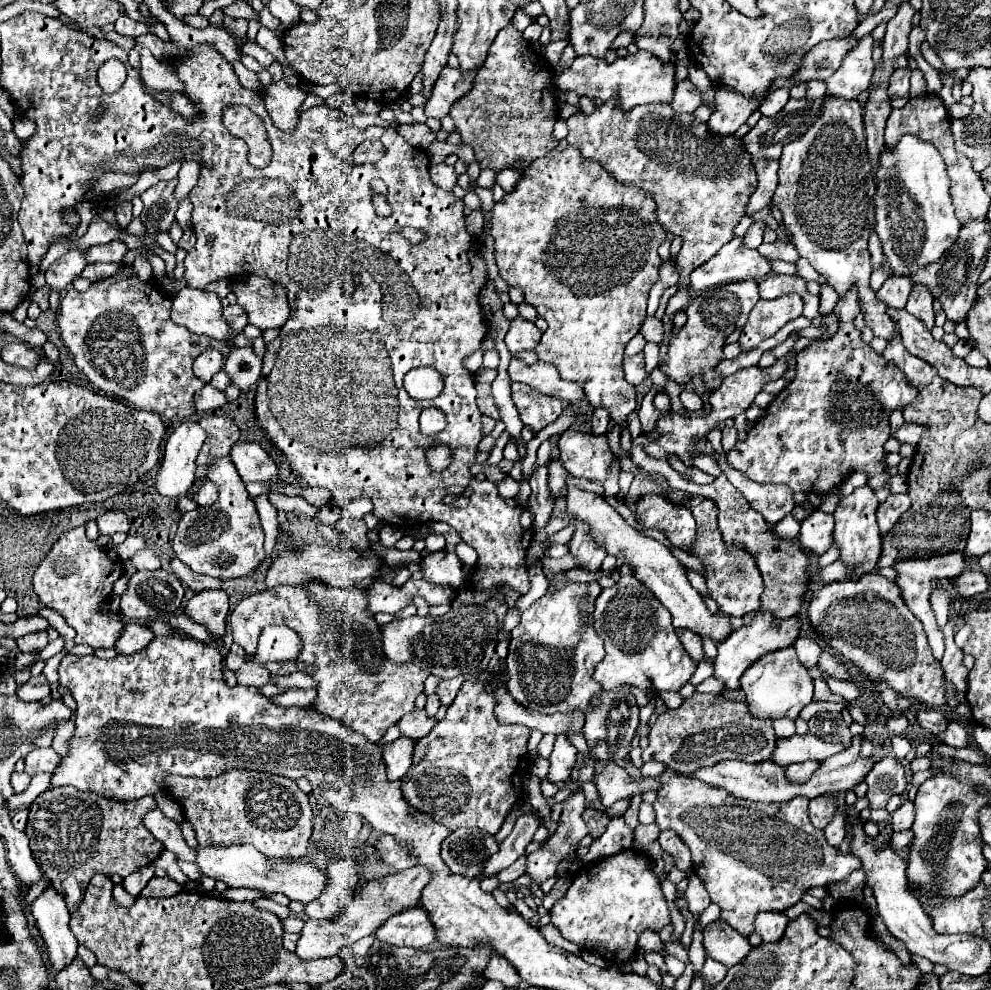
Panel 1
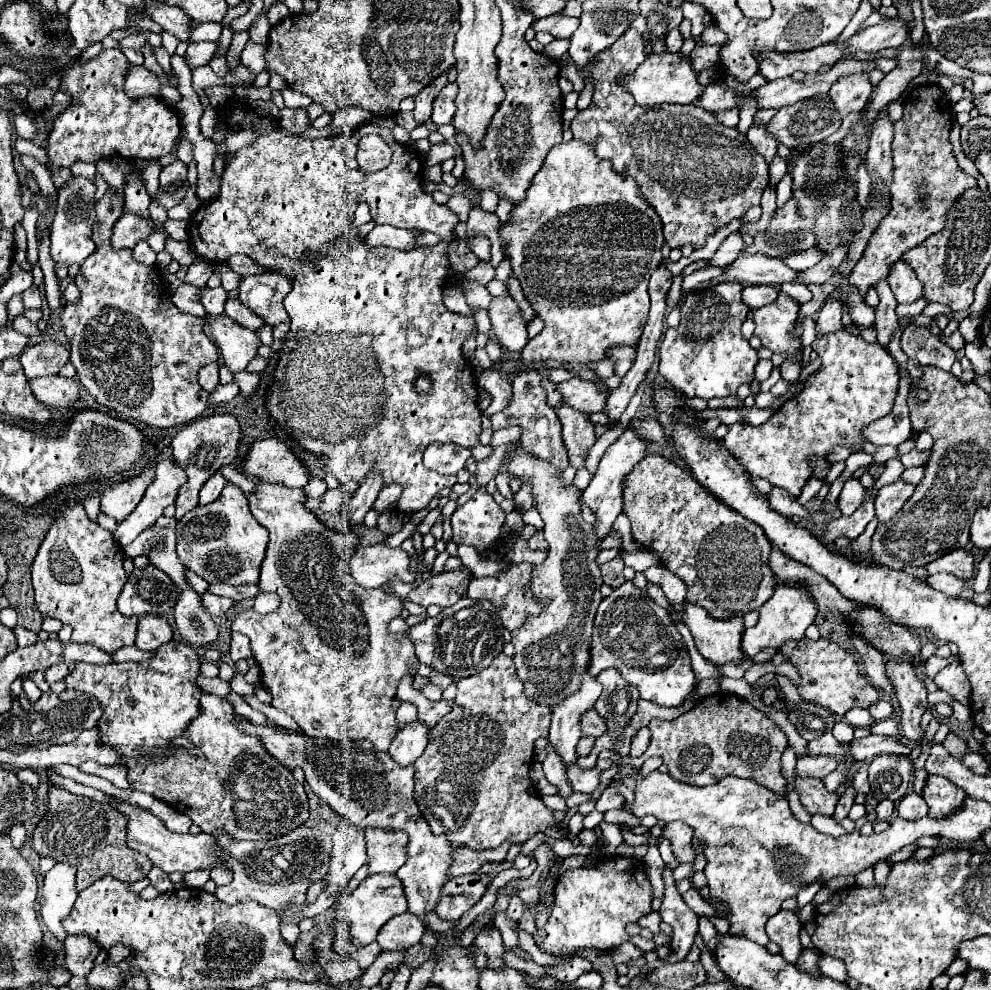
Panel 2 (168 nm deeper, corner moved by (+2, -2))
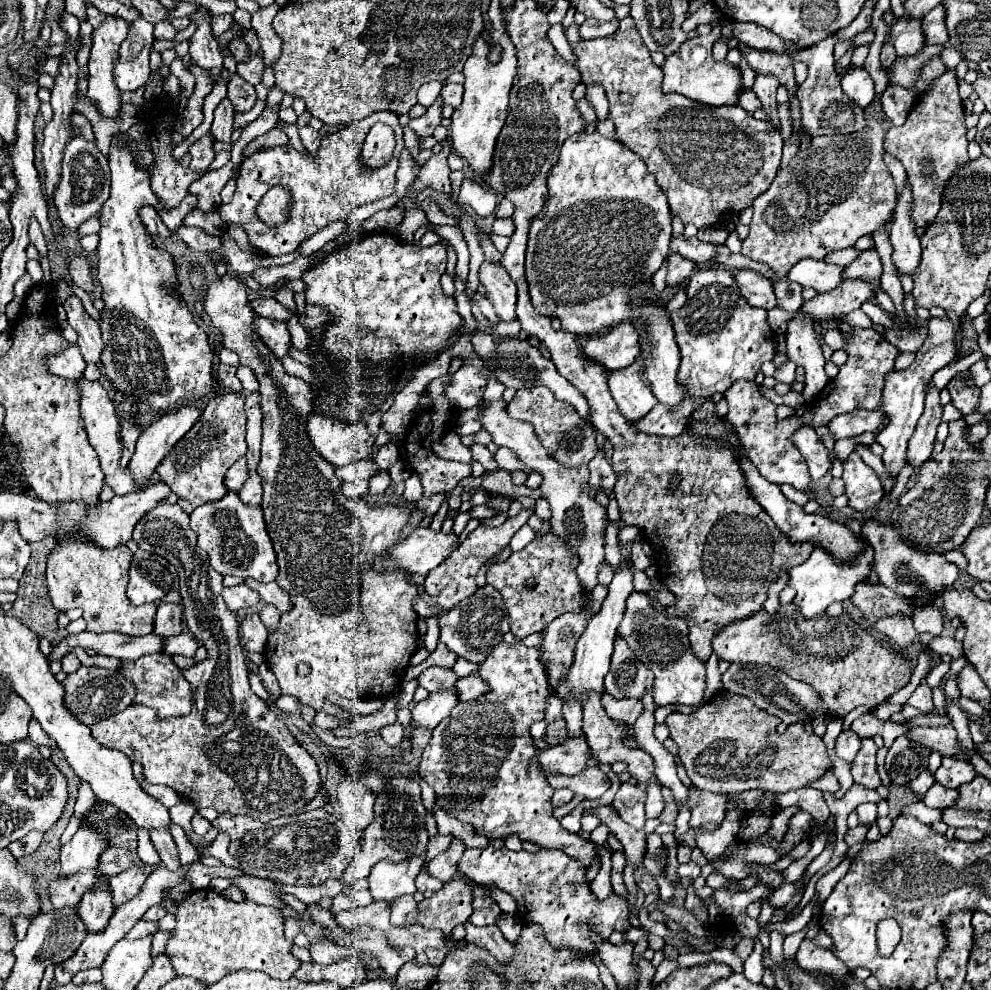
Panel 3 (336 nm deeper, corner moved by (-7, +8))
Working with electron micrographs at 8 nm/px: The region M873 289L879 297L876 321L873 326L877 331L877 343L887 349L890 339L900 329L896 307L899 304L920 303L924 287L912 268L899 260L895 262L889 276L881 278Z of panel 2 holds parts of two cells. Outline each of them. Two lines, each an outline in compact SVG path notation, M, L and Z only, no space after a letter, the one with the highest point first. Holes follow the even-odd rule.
M904 261L895 262L893 270L889 272L889 285L898 304L920 303L923 298L924 287L921 281Z
M889 276L883 277L875 283L873 289L879 297L879 303L876 306L876 321L873 325L877 331L877 343L887 349L890 339L898 333L900 322L896 314L896 307L899 305L892 288L889 285Z

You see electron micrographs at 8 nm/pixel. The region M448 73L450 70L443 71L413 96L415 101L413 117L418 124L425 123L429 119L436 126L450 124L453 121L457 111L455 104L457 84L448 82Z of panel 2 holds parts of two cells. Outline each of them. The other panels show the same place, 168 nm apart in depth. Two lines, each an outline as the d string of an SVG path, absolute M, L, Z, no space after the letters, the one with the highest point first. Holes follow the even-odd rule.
M450 70L443 71L438 77L433 78L432 82L425 85L424 89L420 90L418 94L413 96L415 101L413 117L415 117L418 124L425 123L430 119L434 99L436 99L441 89L449 83L448 73L450 73Z
M448 83L437 94L433 102L433 111L431 113L431 121L434 125L450 124L453 121L454 114L457 108L455 104L455 97L457 94L457 84Z

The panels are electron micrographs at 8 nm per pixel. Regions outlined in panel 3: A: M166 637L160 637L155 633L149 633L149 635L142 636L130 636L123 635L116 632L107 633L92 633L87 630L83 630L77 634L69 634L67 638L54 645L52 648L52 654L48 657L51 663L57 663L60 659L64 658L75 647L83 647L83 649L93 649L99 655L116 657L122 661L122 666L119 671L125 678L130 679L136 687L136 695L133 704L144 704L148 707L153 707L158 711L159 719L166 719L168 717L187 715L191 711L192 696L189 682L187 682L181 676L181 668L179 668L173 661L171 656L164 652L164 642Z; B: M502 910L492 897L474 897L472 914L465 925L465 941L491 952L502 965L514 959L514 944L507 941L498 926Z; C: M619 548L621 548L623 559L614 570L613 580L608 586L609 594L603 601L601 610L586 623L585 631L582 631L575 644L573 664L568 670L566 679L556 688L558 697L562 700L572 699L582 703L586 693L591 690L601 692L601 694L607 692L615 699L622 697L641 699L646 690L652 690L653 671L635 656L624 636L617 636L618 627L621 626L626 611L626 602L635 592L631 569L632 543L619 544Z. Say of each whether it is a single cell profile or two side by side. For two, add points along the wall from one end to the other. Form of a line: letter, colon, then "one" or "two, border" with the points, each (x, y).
A: two, border (163, 652), (142, 654), (134, 660), (122, 661)
B: two, border (469, 920), (478, 926), (497, 925)
C: two, border (616, 635), (609, 660), (609, 669), (603, 677), (604, 691)

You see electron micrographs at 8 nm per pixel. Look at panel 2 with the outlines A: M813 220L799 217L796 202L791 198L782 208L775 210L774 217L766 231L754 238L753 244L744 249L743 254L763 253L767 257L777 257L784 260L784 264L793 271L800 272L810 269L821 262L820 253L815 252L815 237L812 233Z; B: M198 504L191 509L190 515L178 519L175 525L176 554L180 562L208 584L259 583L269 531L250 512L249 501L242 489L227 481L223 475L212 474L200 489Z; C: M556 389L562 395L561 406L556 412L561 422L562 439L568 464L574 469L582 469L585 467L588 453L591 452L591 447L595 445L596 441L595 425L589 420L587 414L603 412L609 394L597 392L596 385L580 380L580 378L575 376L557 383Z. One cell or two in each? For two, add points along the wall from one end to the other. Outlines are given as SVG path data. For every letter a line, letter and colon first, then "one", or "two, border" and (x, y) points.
A: two, border (812, 248), (791, 252), (781, 258)
B: two, border (227, 481), (214, 500), (199, 506)
C: two, border (562, 401), (574, 408), (586, 414)

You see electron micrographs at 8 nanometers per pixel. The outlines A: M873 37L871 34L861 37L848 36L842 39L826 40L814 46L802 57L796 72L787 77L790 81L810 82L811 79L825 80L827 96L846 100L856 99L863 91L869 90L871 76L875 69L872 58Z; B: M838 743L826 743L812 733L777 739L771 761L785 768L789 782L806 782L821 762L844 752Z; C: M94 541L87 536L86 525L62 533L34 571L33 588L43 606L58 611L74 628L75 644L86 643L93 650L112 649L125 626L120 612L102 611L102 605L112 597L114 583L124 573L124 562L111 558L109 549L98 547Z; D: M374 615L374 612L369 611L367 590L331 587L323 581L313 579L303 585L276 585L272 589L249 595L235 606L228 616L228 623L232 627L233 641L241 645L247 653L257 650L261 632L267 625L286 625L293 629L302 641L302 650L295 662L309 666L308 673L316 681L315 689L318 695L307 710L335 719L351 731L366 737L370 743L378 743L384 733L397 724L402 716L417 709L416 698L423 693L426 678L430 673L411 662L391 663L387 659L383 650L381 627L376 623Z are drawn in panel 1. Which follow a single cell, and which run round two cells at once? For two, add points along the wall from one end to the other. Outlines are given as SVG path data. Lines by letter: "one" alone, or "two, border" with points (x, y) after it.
A: two, border (860, 39), (845, 55), (839, 67), (825, 80)
B: two, border (820, 762), (815, 759), (808, 759), (788, 764), (784, 767)
C: one
D: one

